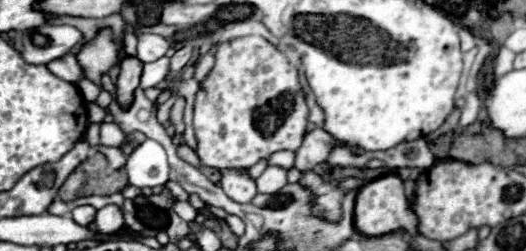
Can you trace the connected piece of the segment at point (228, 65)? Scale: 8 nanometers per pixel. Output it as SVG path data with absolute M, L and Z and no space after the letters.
M247 35L219 43L215 65L195 97L193 129L201 165L249 169L275 151L297 151L305 137L307 113L297 69L267 39Z

